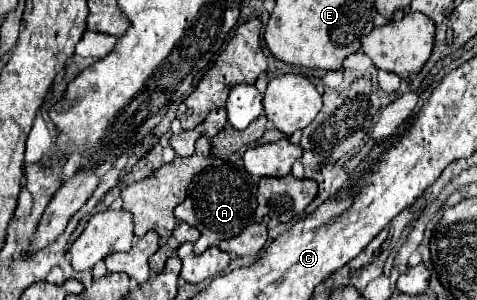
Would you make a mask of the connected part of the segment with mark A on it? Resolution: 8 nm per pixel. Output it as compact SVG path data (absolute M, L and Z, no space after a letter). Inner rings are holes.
M227 156L217 158L215 162L223 162L221 166L209 166L201 170L187 192L183 204L175 208L175 218L179 222L187 222L201 232L201 238L195 244L195 254L203 254L207 248L217 246L221 240L237 236L253 224L255 208L257 208L257 178L253 178L241 162L233 162Z

